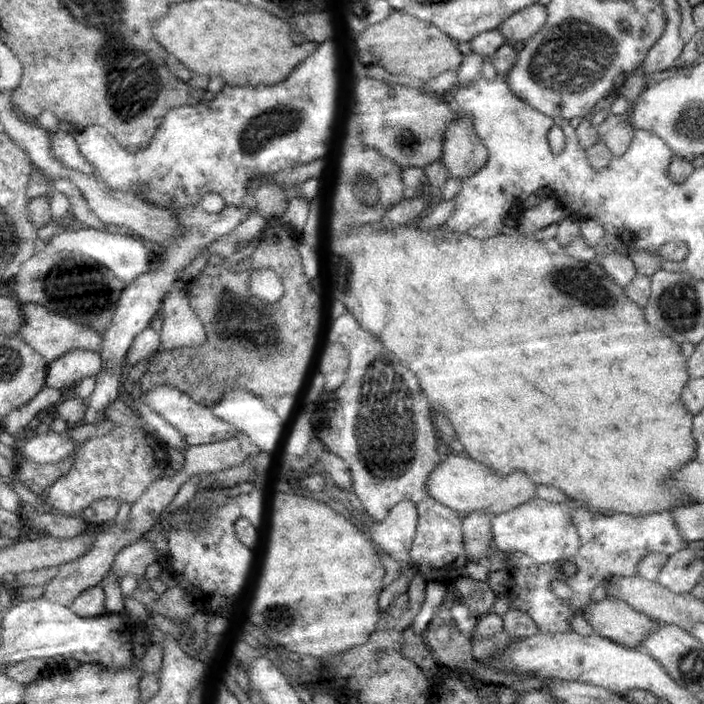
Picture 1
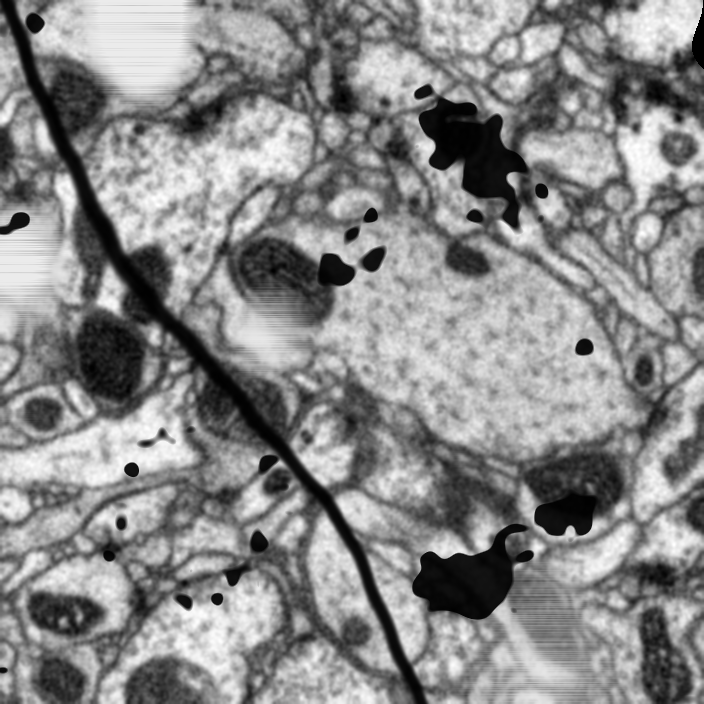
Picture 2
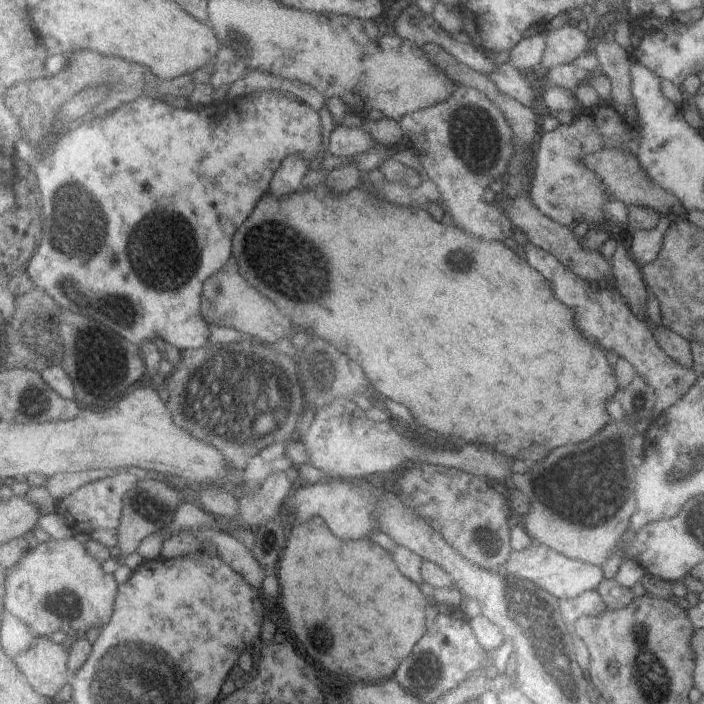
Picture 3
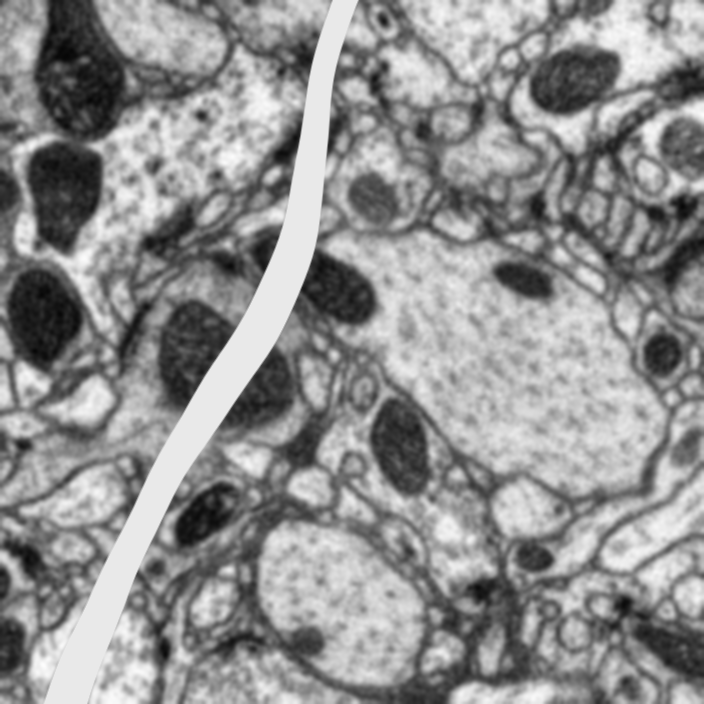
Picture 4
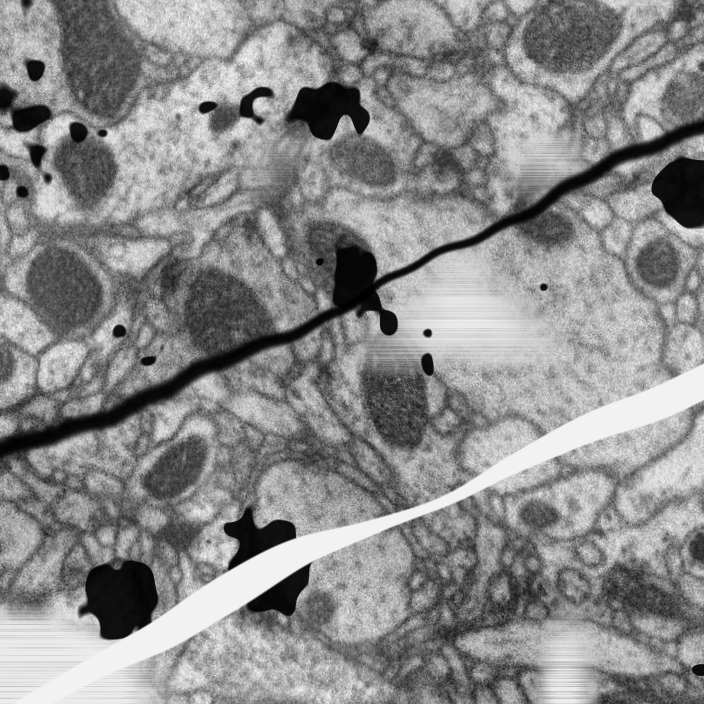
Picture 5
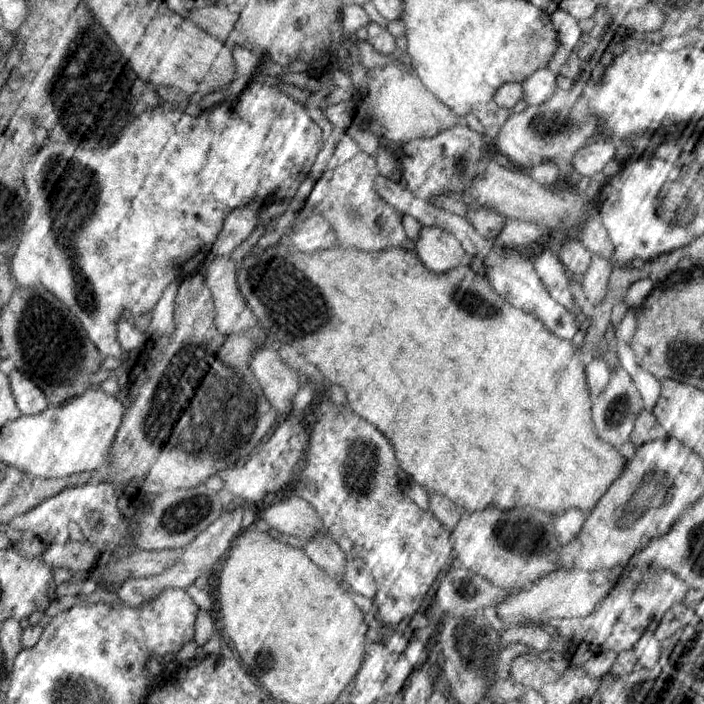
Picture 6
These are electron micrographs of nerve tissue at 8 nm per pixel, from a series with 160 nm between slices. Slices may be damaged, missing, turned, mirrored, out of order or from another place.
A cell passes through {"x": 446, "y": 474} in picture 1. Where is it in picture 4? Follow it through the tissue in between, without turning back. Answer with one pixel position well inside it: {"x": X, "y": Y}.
{"x": 521, "y": 510}

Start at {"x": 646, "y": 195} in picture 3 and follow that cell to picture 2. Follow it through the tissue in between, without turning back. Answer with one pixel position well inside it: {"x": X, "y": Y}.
{"x": 589, "y": 158}

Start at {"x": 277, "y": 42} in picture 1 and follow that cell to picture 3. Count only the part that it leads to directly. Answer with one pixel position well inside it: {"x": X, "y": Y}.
{"x": 100, "y": 8}

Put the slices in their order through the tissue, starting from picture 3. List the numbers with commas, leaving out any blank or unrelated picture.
3, 2, 6, 4, 5, 1

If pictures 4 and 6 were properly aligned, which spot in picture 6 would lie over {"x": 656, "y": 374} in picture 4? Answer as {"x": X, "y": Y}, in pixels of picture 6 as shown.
{"x": 616, "y": 417}

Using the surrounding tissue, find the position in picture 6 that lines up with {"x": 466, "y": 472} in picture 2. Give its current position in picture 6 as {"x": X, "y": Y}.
{"x": 426, "y": 507}

